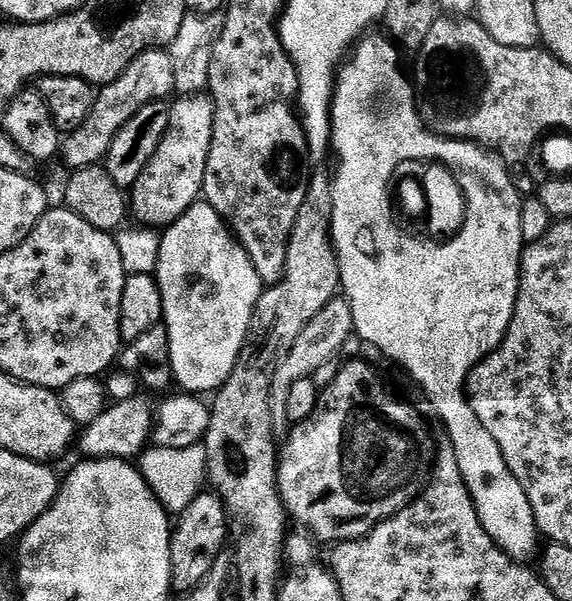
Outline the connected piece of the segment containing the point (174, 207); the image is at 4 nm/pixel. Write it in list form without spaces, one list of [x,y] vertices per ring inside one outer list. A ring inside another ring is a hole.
[[[209,95],[182,96],[173,101],[170,125],[156,150],[152,162],[144,166],[144,174],[128,192],[128,208],[142,226],[165,230],[175,224],[188,209],[199,203],[202,183],[208,166],[208,150],[212,146],[214,101]]]

